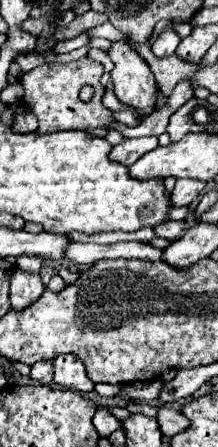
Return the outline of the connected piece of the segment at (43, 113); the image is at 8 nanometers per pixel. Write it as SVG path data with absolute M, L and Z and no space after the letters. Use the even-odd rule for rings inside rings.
M88 56L70 64L44 64L34 68L32 72L26 72L22 76L22 86L26 90L24 102L38 118L38 132L50 134L60 130L84 130L90 134L104 136L108 132L106 124L112 122L112 112L102 104L104 96L104 88L100 86L102 72L104 72L102 64ZM86 84L94 88L94 96L88 102L82 102L78 94L80 88Z

